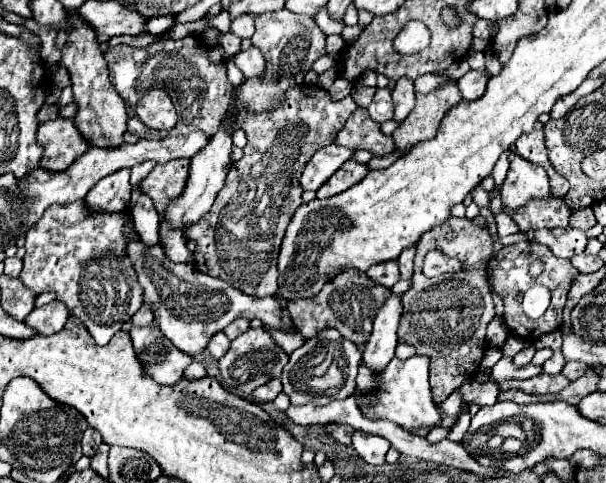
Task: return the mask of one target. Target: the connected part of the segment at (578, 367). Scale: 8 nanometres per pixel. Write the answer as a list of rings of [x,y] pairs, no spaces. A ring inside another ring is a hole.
[[[567,363],[561,373],[563,373],[565,377],[569,377],[571,381],[575,381],[577,377],[581,377],[581,375],[587,371],[587,367],[589,367],[589,365],[585,365],[585,363]]]

